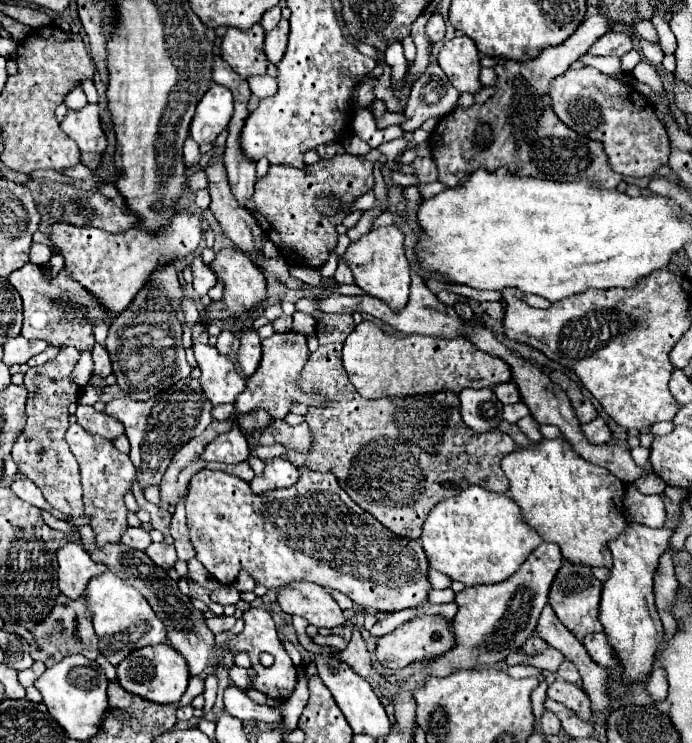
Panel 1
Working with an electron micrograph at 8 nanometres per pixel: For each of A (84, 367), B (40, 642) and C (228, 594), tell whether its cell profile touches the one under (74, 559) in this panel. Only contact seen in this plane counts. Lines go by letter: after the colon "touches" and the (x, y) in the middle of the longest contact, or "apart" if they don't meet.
A: apart
B: touches (70, 597)
C: apart

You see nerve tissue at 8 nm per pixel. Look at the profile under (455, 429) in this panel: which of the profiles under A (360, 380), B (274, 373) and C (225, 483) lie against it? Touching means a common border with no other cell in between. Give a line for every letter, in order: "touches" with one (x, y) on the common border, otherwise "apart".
A: touches (381, 396)
B: touches (313, 389)
C: touches (362, 507)

